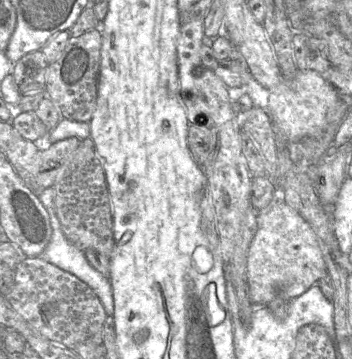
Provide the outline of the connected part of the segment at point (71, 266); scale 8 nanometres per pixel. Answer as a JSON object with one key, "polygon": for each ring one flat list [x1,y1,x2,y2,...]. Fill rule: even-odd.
{"polygon":[[47,187,37,191,37,195,48,213,52,229,50,241,38,257,75,275,87,284,100,299,105,313,113,317,114,299,110,280,93,268,84,252,65,237,55,212,54,189]]}

